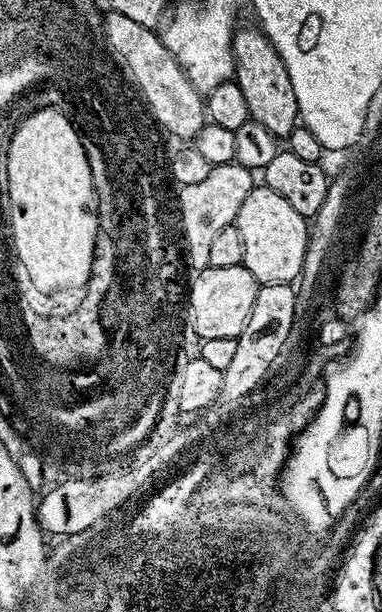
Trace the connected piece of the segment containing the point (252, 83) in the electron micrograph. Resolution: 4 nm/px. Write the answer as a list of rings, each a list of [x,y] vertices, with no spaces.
[[[240,25],[231,41],[231,56],[235,59],[233,81],[244,93],[245,104],[249,104],[250,121],[265,124],[269,132],[283,140],[293,132],[293,128],[300,121],[297,95],[293,92],[293,80],[289,80],[289,72],[267,35],[258,25],[250,25]]]

